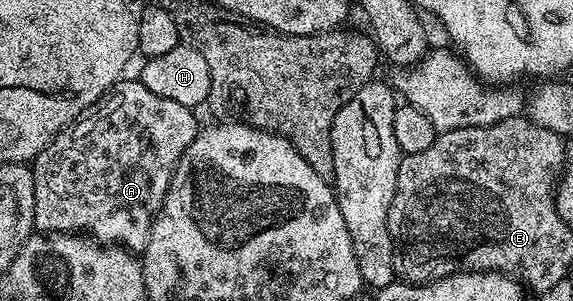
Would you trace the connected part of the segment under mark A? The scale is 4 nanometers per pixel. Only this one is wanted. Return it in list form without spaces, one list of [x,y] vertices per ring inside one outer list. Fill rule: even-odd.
[[[120,80],[99,99],[97,105],[90,112],[75,119],[66,130],[52,140],[45,149],[35,157],[31,166],[33,176],[33,200],[35,201],[35,230],[39,232],[82,232],[100,244],[114,244],[132,252],[142,251],[147,244],[147,237],[151,231],[151,224],[156,214],[163,207],[171,177],[178,164],[180,156],[189,144],[199,135],[201,122],[195,119],[196,111],[185,104],[177,104],[177,100],[169,100],[165,96],[157,96],[157,92],[149,92],[145,84],[138,80]]]

